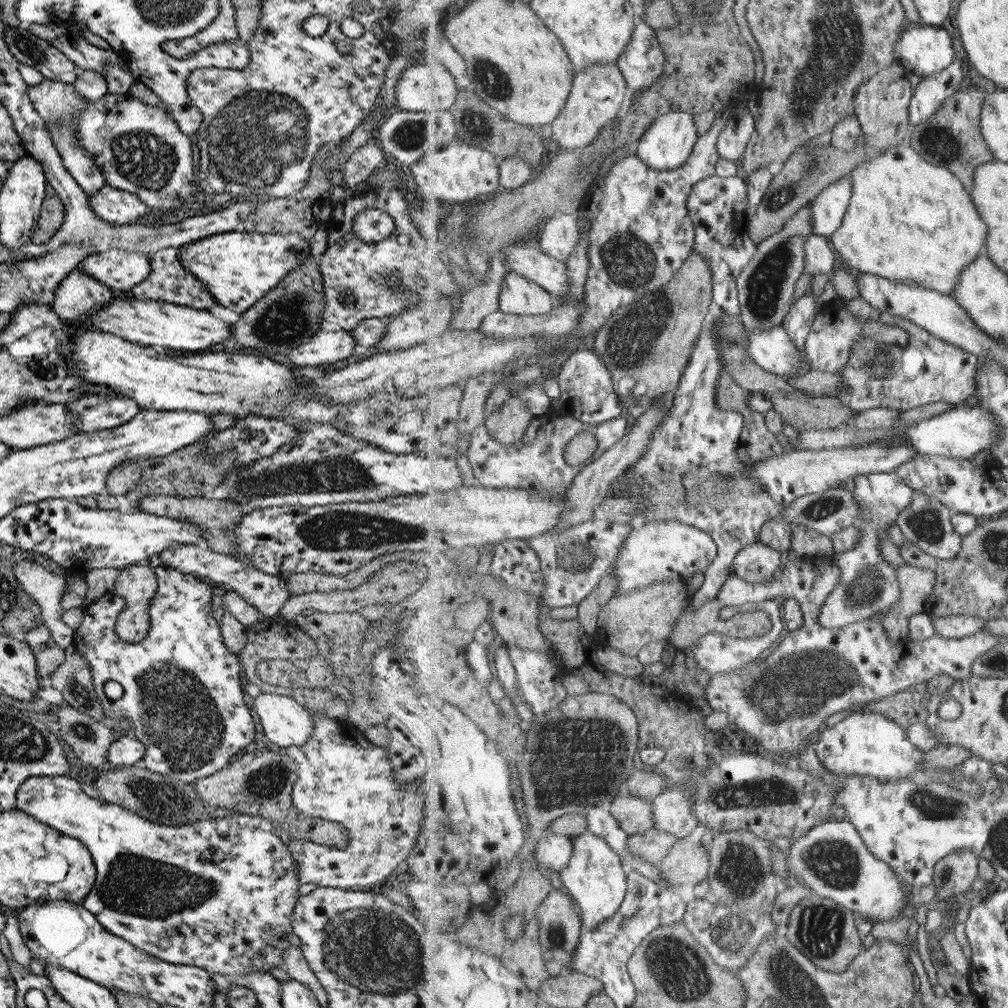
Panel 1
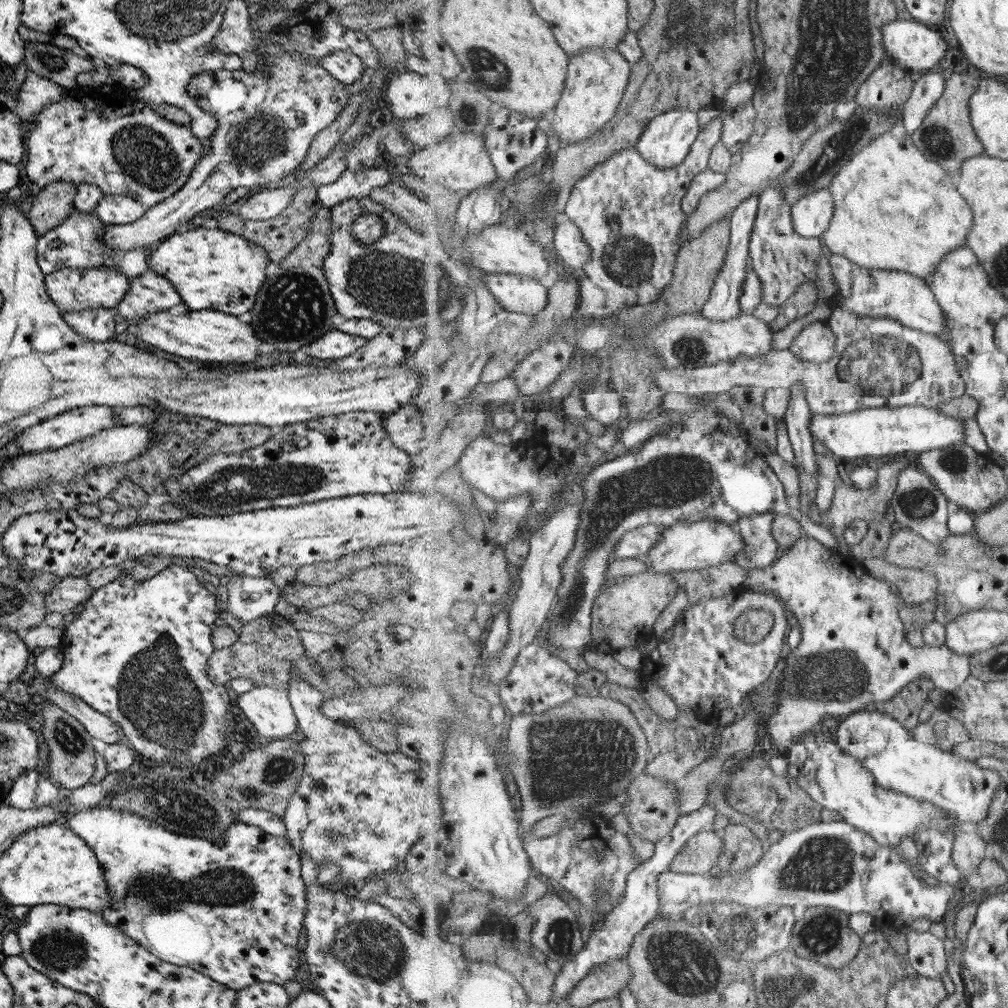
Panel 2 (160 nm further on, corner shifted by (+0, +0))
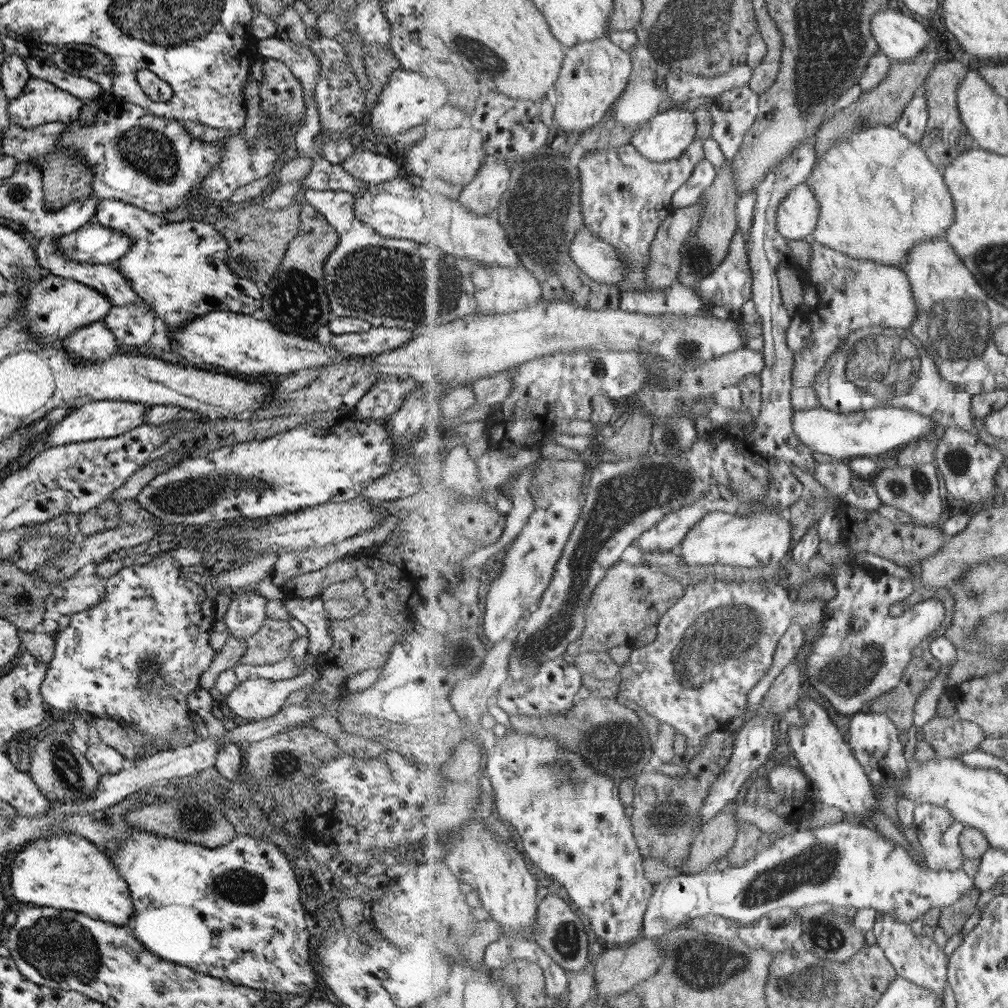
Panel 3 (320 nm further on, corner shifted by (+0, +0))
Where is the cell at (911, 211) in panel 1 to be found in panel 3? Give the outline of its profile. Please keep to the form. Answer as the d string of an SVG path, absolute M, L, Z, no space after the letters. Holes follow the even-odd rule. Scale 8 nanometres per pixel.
M875 125L869 127L868 130L853 133L846 139L841 139L838 143L831 145L831 150L825 153L825 156L819 162L816 162L812 176L813 181L815 181L813 184L813 193L815 193L817 201L821 203L819 209L819 224L817 230L815 230L815 234L813 234L812 240L819 241L829 248L844 252L847 256L855 257L856 259L872 260L884 265L902 268L907 255L915 245L937 237L945 238L947 236L947 228L955 220L955 210L957 210L955 199L953 199L953 195L951 195L950 189L947 187L944 172L935 166L935 164L931 163L928 154L923 151L921 144L909 140L897 126Z

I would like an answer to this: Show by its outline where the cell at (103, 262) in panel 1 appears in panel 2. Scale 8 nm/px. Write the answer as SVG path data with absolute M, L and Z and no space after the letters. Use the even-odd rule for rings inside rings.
M60 268L44 275L43 284L47 297L60 312L72 310L111 309L123 298L125 290L129 288L129 280L120 272L111 268Z

